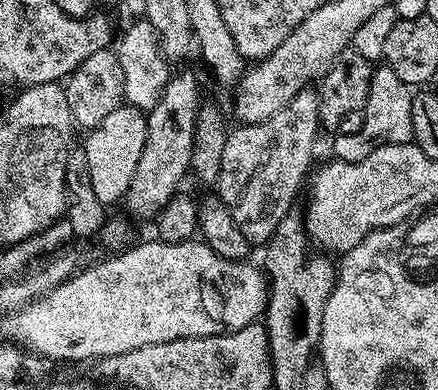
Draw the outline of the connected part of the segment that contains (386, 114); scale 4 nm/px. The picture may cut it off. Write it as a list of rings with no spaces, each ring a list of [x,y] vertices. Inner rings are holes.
[[[387,64],[379,65],[370,81],[366,108],[360,115],[362,127],[352,131],[351,134],[339,133],[337,135],[339,138],[334,142],[333,157],[340,162],[362,162],[364,156],[372,153],[374,147],[379,144],[387,142],[400,144],[411,141],[414,136],[414,129],[412,128],[413,99],[414,94],[411,87],[404,80],[400,80],[399,76],[396,76],[393,68]]]

